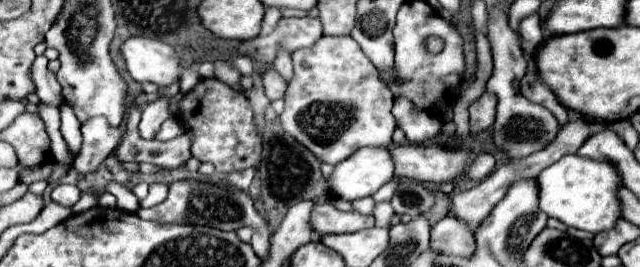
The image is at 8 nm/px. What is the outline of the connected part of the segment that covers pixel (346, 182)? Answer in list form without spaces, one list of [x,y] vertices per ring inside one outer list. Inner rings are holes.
[[[361,147],[349,159],[335,165],[329,177],[329,193],[345,201],[373,195],[381,185],[391,181],[395,165],[389,147]]]

